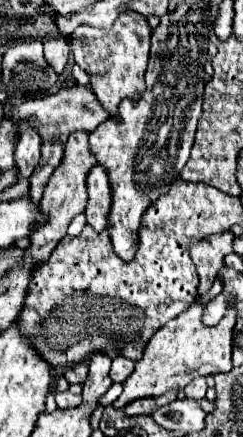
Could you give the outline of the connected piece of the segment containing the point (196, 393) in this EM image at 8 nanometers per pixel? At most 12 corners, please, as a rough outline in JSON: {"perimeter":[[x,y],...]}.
{"perimeter":[[206,377],[192,379],[184,393],[190,399],[206,395]]}

